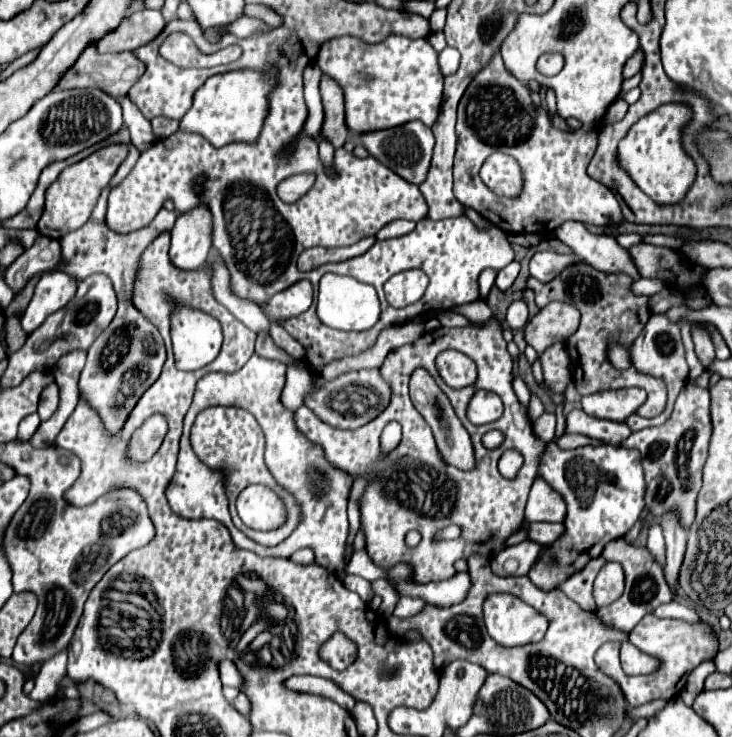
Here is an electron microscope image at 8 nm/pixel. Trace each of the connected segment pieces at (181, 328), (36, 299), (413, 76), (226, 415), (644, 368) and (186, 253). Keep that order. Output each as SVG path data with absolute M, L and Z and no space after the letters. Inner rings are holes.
M178 305L174 309L174 317L170 317L170 335L172 335L172 345L174 345L174 357L176 357L176 367L182 371L194 371L202 369L210 361L216 359L220 345L222 345L222 327L220 321L210 317L208 313L202 313L200 309L186 309L186 305Z
M68 273L44 275L38 281L34 289L36 293L23 314L23 329L28 334L38 329L38 325L42 325L42 321L46 321L50 313L62 309L74 297L76 287L78 287L76 277Z
M392 35L380 45L368 45L354 37L338 37L322 45L318 55L318 67L324 75L334 79L342 87L346 103L346 125L356 133L388 129L414 119L420 119L424 121L424 125L432 127L438 119L444 91L444 75L438 63L438 51L434 51L426 39L412 41L406 37Z
M208 407L204 411L198 413L194 425L192 425L192 431L190 431L190 443L192 443L192 449L194 453L200 457L200 461L204 465L208 465L210 469L218 469L222 471L224 475L224 483L226 483L226 495L228 495L228 501L230 501L230 515L232 515L232 521L234 525L244 531L250 539L262 543L262 545L278 545L280 541L284 541L292 529L298 525L298 507L294 503L294 499L290 501L292 505L292 511L290 515L286 517L284 525L280 525L278 529L272 529L272 531L256 531L256 529L250 529L246 527L238 513L236 513L236 507L234 507L234 501L238 497L238 493L246 487L246 485L252 485L252 483L260 483L260 485L266 485L270 487L274 493L278 493L278 497L284 497L288 495L280 485L276 485L276 481L270 477L266 465L264 465L264 457L262 457L262 431L256 423L256 419L244 411L244 409L238 409L238 407Z
M652 315L650 321L644 325L642 333L630 345L630 357L632 357L634 369L638 373L660 377L666 383L666 387L668 387L668 403L666 403L666 409L662 411L662 415L654 417L654 419L644 419L640 415L632 415L628 427L632 431L640 431L640 429L646 429L646 427L654 427L654 425L666 423L668 417L670 417L670 413L672 413L674 401L676 401L680 389L686 385L686 379L688 379L688 363L686 363L684 345L682 345L682 339L680 339L680 327L674 325L674 323L670 323L666 319L666 315Z
M200 203L188 213L178 215L172 229L170 259L180 269L198 269L206 263L212 247L210 209Z

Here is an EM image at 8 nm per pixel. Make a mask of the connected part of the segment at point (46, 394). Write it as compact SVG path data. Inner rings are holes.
M56 382L44 388L41 393L40 401L38 404L38 415L42 421L50 419L50 415L58 409L59 405L59 387Z

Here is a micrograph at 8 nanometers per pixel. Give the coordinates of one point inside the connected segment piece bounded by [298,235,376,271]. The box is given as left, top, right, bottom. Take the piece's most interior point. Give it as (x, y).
(315, 256)

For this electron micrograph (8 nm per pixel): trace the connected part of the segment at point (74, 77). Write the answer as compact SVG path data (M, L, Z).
M94 43L82 51L82 57L78 57L78 61L70 69L66 69L66 73L62 75L62 81L58 81L54 89L60 91L60 89L74 89L74 87L98 87L118 99L122 97L122 93L128 93L128 89L138 81L138 77L142 77L142 73L144 73L144 63L138 61L132 53L100 55Z

